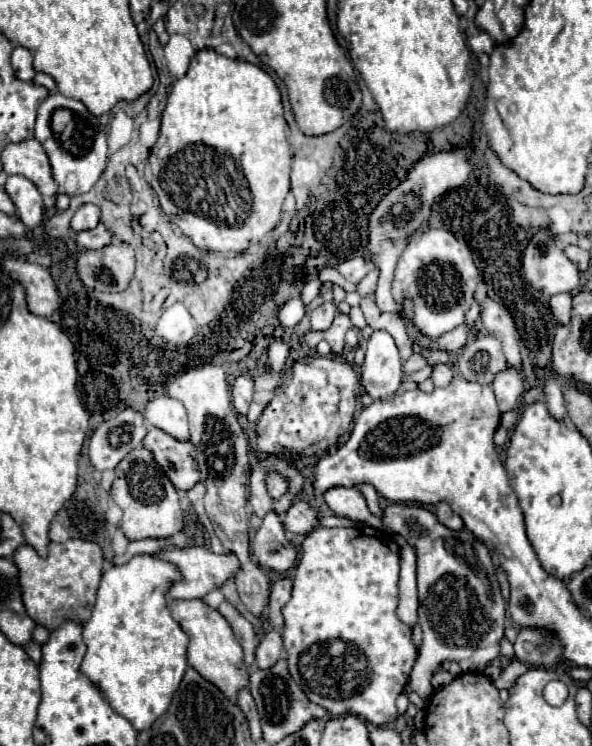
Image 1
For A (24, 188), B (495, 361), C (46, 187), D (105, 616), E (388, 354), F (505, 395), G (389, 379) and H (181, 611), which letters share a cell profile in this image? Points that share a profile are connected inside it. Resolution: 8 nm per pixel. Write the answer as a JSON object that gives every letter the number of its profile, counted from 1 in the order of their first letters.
{"A":1,"B":2,"C":3,"D":4,"E":5,"F":6,"G":5,"H":7}

